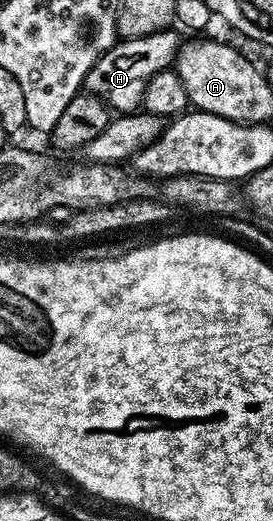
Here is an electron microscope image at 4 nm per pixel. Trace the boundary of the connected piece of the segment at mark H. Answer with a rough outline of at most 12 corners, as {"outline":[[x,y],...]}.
{"outline":[[179,33],[119,39],[84,85],[115,113],[142,108],[152,74],[177,61]]}

